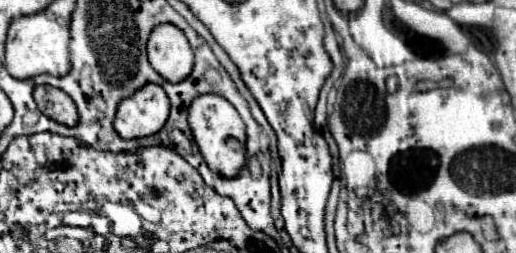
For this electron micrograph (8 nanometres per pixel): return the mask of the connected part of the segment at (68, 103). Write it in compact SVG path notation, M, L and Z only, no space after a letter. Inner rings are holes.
M37 86L33 96L35 96L39 110L47 118L51 118L59 124L65 124L65 126L77 124L77 120L79 120L77 106L67 94L63 94L63 90L57 90L53 86Z

